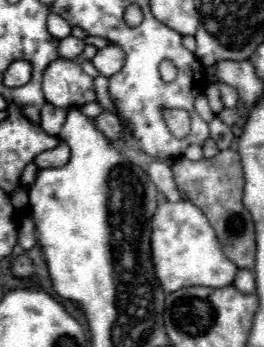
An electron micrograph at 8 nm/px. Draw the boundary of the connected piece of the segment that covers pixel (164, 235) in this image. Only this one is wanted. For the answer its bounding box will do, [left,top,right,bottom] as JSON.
[152,199,238,293]

